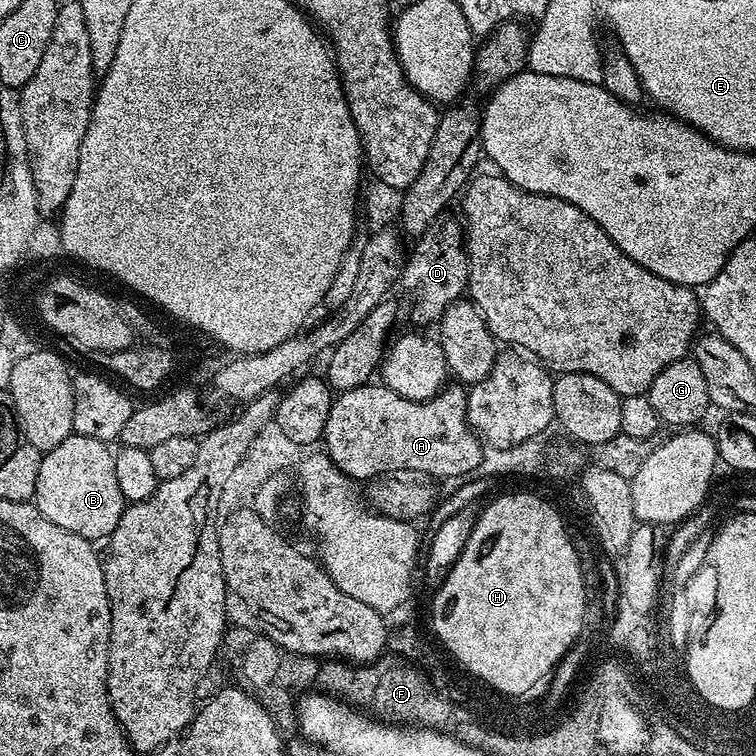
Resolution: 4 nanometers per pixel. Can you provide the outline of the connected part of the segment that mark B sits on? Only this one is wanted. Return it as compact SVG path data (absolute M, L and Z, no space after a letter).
M71 435L64 442L58 442L54 450L43 453L38 466L38 482L34 503L36 509L54 526L62 526L62 530L70 530L70 534L78 534L82 538L99 542L100 539L111 537L118 518L123 514L126 501L122 490L118 490L118 474L114 474L116 457L113 449L105 441Z

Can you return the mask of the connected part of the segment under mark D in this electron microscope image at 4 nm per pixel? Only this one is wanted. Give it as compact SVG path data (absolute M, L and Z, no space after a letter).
M447 215L436 217L436 223L432 224L421 234L415 237L410 255L405 259L403 274L400 279L401 287L412 294L412 305L408 308L408 316L416 324L435 325L447 310L448 305L461 299L468 286L468 245L462 242L462 224L459 219L447 220Z

